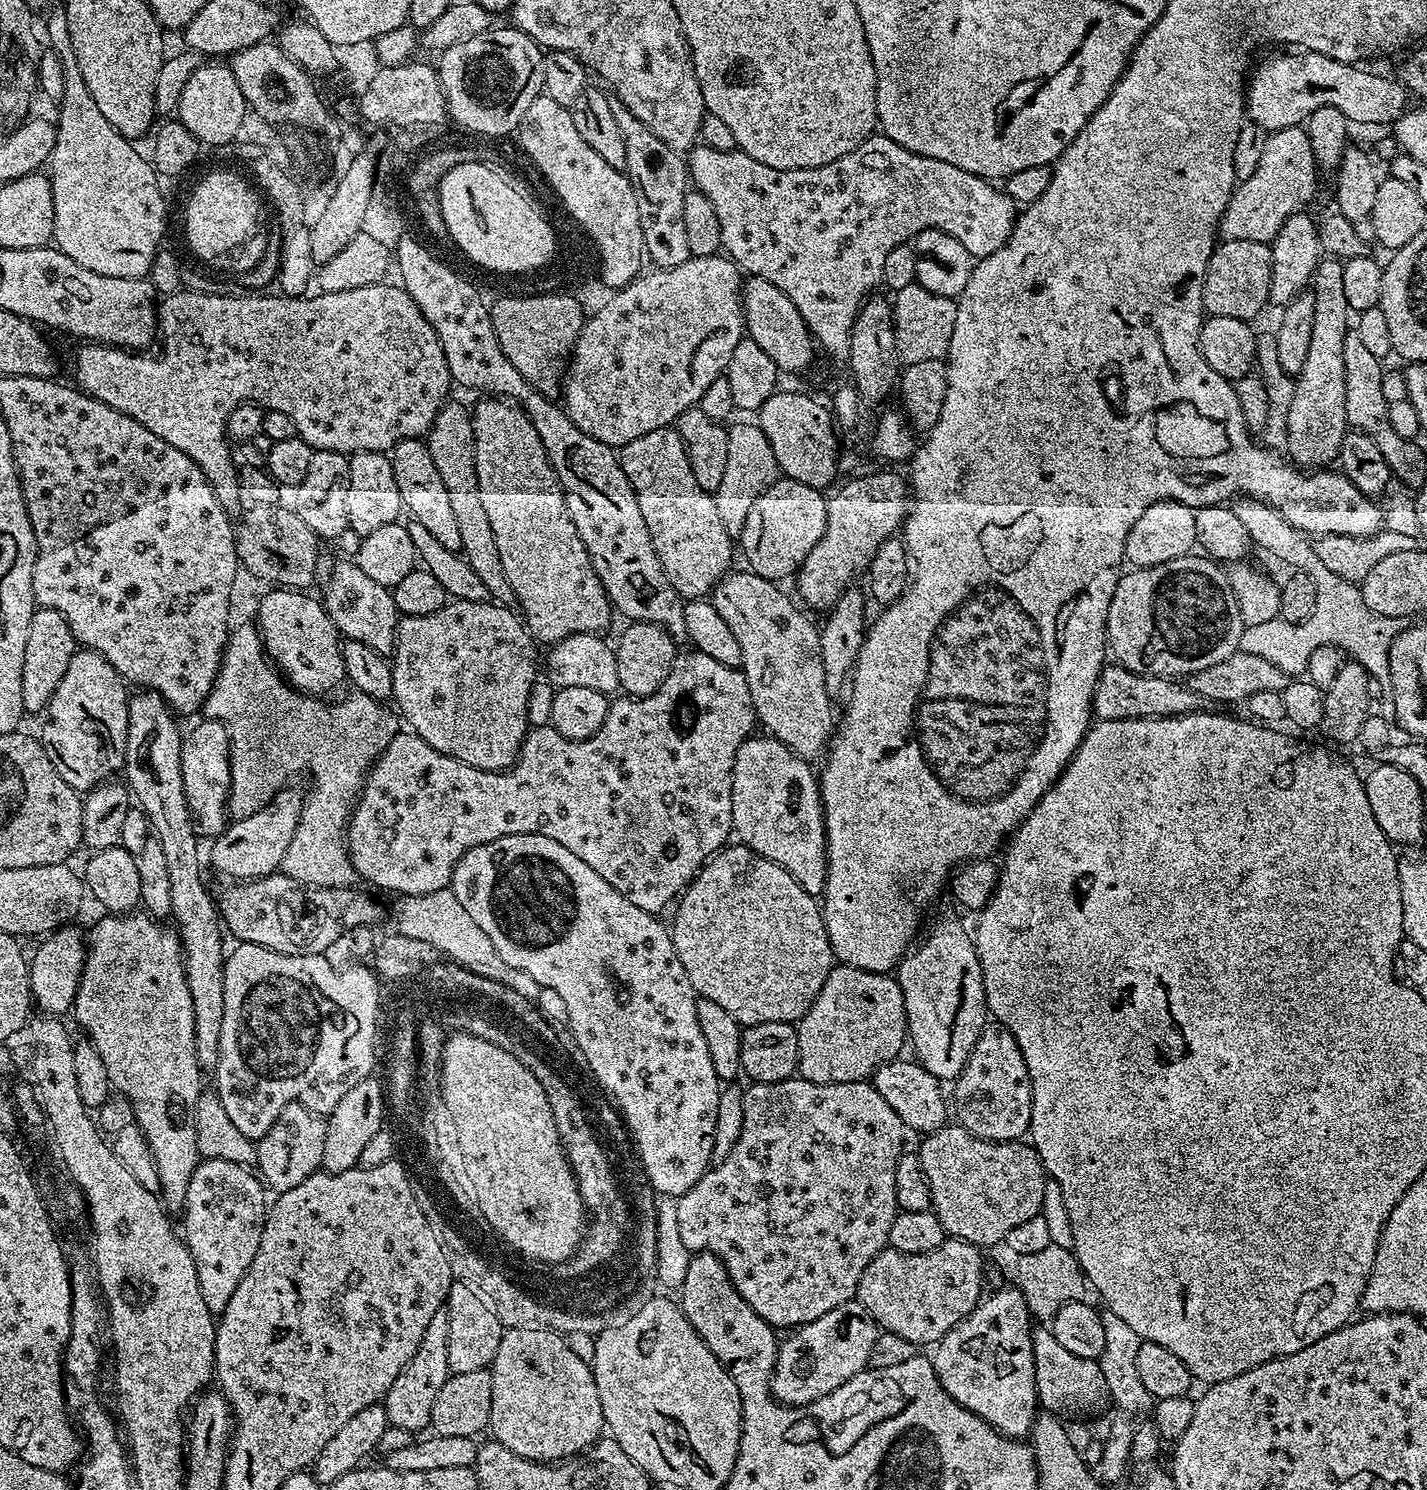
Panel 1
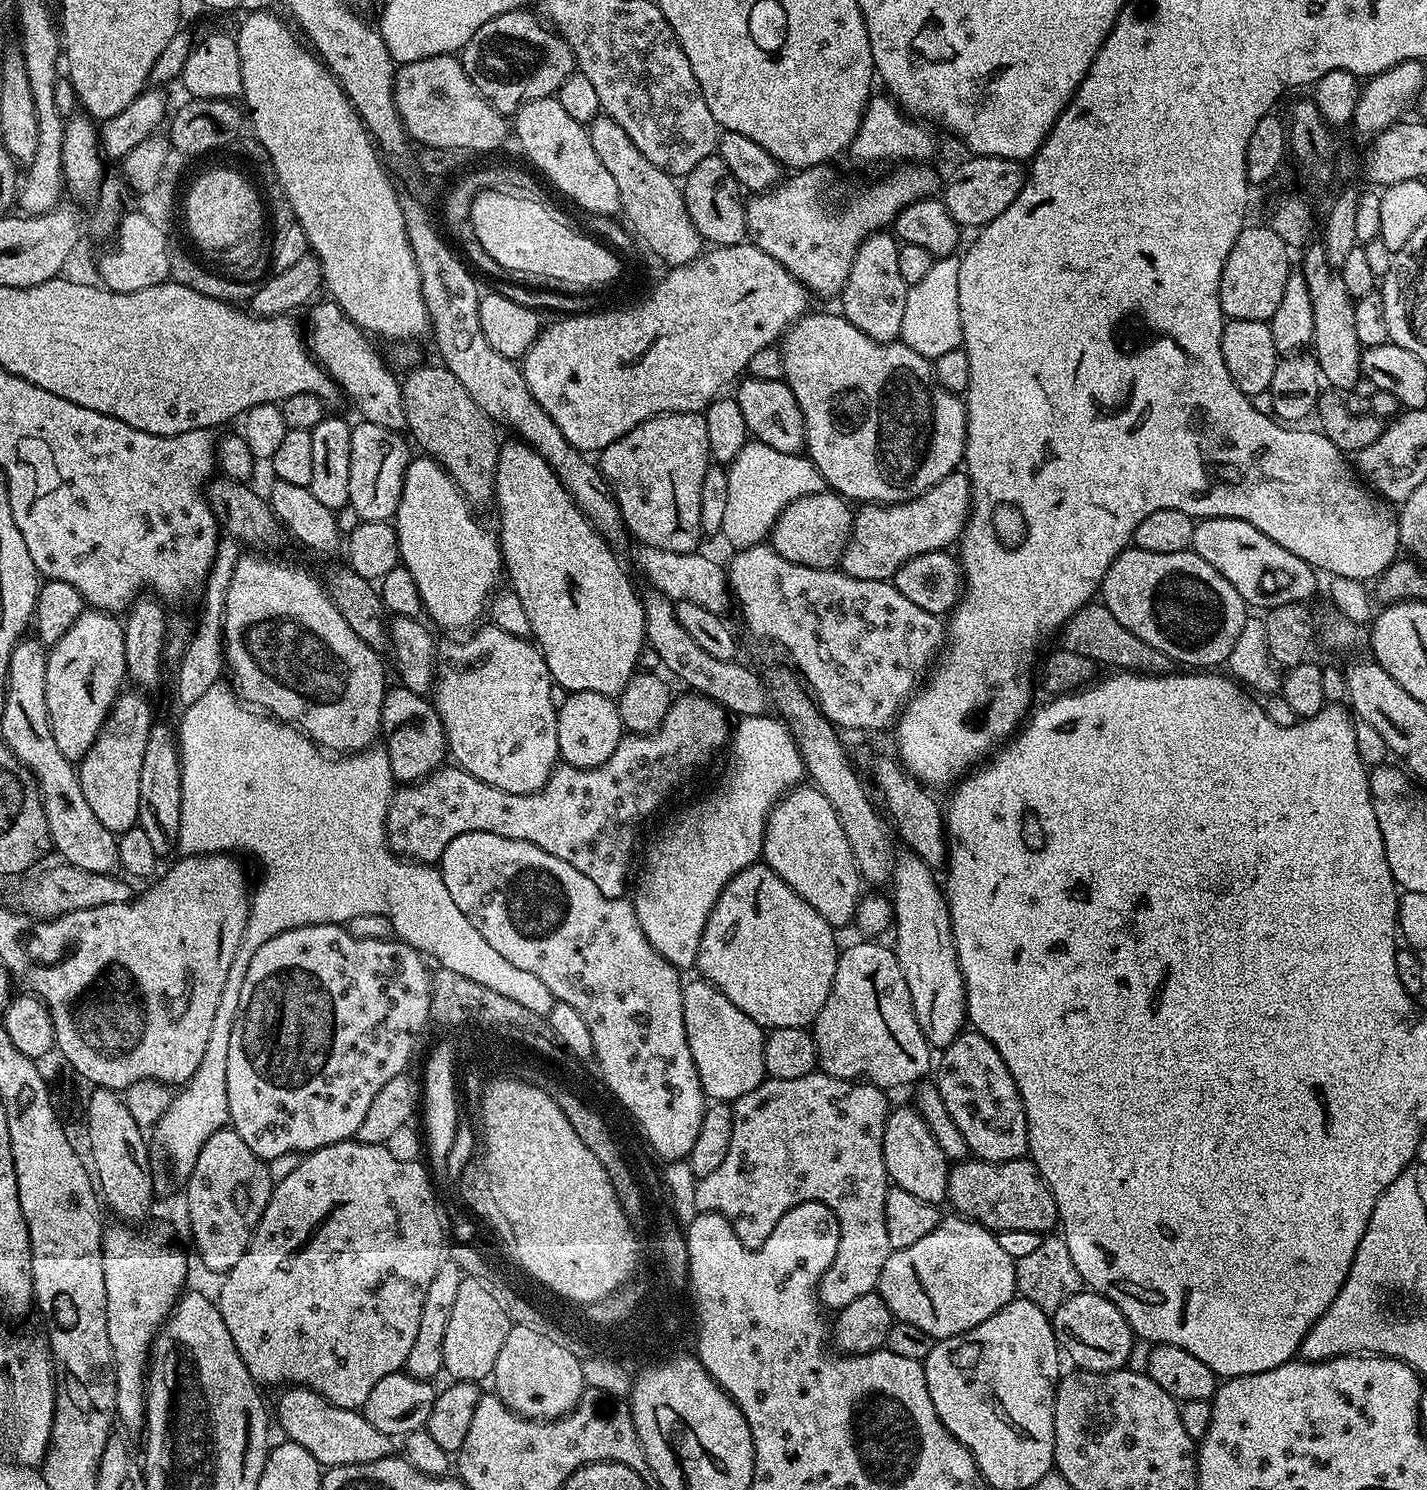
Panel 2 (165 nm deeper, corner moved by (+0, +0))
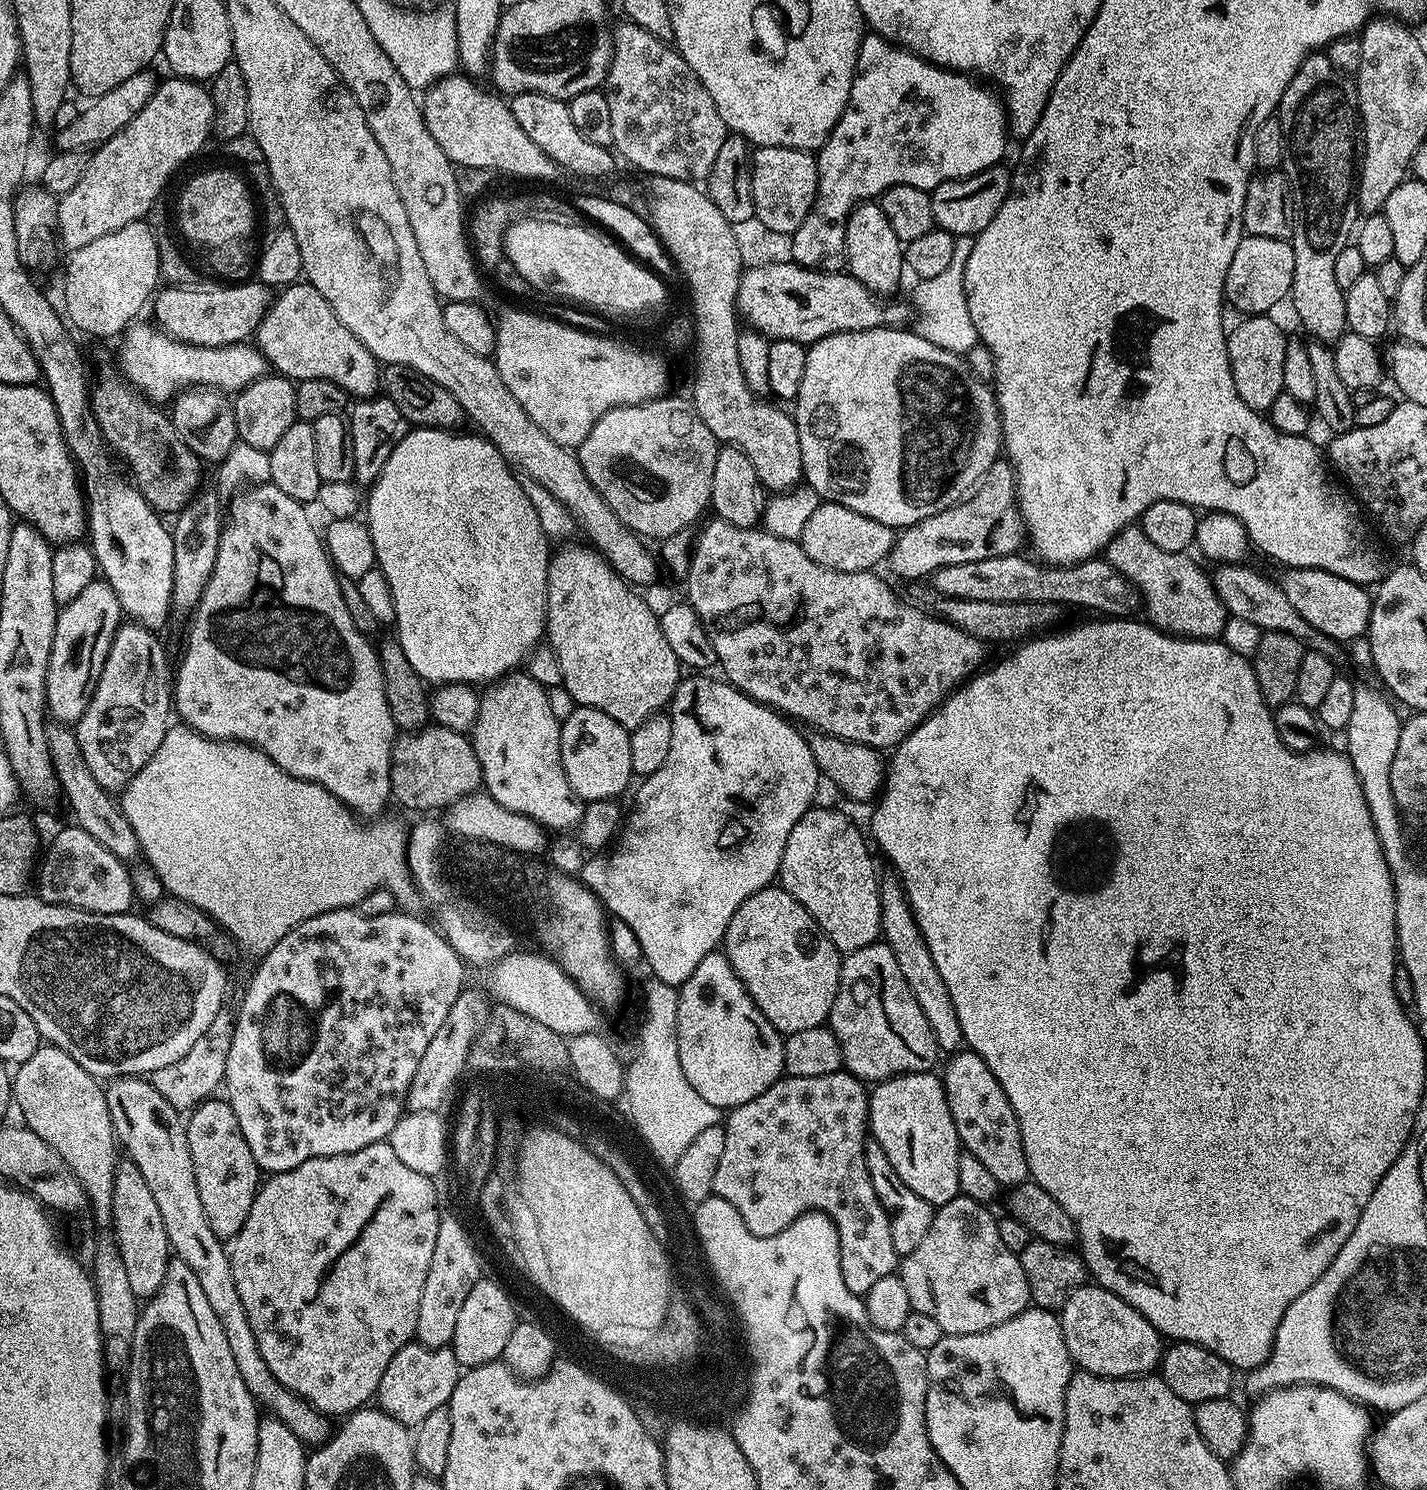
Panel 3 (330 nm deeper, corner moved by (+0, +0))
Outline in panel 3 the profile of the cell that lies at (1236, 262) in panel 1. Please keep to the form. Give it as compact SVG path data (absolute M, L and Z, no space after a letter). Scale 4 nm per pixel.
M1245 235L1234 250L1234 262L1226 274L1224 294L1229 305L1248 316L1271 313L1285 299L1289 299L1294 282L1294 250L1284 238Z

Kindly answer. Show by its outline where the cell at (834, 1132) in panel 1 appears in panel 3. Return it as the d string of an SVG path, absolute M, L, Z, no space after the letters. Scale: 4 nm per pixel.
M847 1070L818 1074L818 1078L785 1075L758 1094L758 1098L727 1113L728 1121L722 1124L726 1147L722 1150L712 1187L715 1195L731 1202L734 1210L742 1214L746 1230L755 1236L773 1236L786 1230L802 1213L823 1209L836 1223L841 1245L846 1246L846 1279L850 1290L861 1298L867 1297L874 1282L893 1275L898 1268L892 1218L874 1190L868 1169L869 1101L865 1081Z

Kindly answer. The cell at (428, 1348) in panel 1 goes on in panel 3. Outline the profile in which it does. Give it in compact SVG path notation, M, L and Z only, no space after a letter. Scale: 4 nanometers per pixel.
M445 1215L438 1226L438 1239L434 1246L434 1258L430 1258L430 1271L426 1274L426 1286L422 1286L422 1302L418 1302L418 1326L415 1339L425 1344L427 1348L446 1348L451 1345L458 1314L462 1310L462 1302L466 1302L470 1290L482 1279L482 1267L476 1260L478 1255L463 1221L455 1215Z

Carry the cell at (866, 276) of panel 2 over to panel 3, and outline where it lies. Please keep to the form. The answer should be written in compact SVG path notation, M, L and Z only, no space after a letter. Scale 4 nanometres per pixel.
M876 202L858 204L856 209L848 215L848 222L844 225L846 238L844 239L844 254L847 271L862 286L866 286L877 296L888 298L900 284L900 279L906 276L904 262L905 245L894 234L894 226L890 226L890 218L886 218L883 208Z

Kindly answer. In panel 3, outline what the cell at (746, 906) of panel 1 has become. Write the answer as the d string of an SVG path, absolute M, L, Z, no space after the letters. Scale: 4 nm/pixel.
M769 886L746 898L726 930L722 951L758 1010L781 1034L819 1028L827 1021L840 985L842 954L785 888Z

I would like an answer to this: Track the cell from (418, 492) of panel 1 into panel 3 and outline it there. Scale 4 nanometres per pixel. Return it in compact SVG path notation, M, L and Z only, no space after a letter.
M307 282L289 284L273 299L262 322L256 327L254 343L279 375L287 376L293 381L326 378L334 381L336 385L342 386L344 392L357 399L368 399L377 395L379 391L382 380L379 361L366 348L365 344L337 318L330 302L326 302L326 298L322 298L322 294L318 294L314 285Z

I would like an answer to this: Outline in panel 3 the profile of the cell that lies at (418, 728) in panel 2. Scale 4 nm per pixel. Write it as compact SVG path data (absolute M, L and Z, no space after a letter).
M432 722L414 732L397 735L396 745L392 747L390 782L392 796L400 799L402 807L417 808L420 814L428 814L431 808L444 810L455 800L471 796L484 779L471 739L465 733Z

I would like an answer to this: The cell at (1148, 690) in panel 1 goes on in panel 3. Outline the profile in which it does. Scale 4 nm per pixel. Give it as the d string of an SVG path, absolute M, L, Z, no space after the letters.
M712 518L712 521L701 530L700 536L698 532L694 540L692 561L686 577L688 583L686 600L696 611L698 618L702 618L702 626L706 626L710 634L710 642L716 651L716 664L724 671L721 672L723 679L737 690L745 692L750 699L768 705L769 708L801 725L809 724L807 726L809 729L827 732L830 736L865 744L877 750L885 750L884 748L892 750L897 744L902 743L931 712L936 711L965 680L971 680L985 667L986 644L985 641L958 630L958 626L941 620L931 611L923 612L918 605L903 600L882 577L875 576L876 574L872 570L867 572L830 570L814 562L814 558L810 558L810 554L806 554L804 547L795 540L778 538L759 527L743 528L719 518Z

